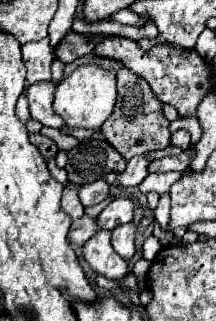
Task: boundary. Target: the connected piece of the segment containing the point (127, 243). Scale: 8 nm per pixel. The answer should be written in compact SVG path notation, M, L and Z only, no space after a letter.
M134 223L120 225L118 229L112 231L112 247L122 259L132 259L134 257L134 253L136 253L134 235L136 235L136 225Z

